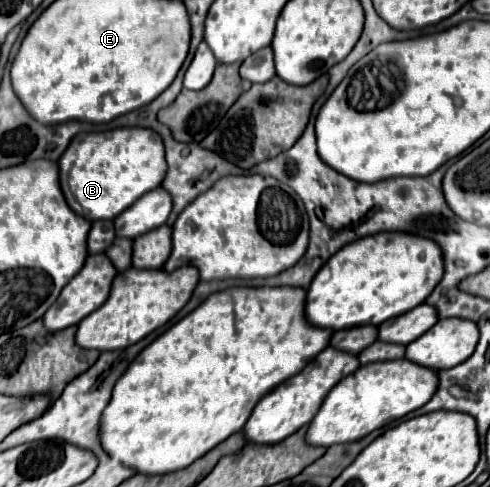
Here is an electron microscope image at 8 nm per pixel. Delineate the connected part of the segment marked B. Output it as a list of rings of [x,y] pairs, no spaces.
[[[115,128],[109,132],[81,132],[77,134],[65,154],[59,160],[61,168],[61,188],[67,198],[67,204],[71,210],[87,220],[113,220],[123,210],[127,210],[137,198],[141,198],[145,192],[155,190],[161,186],[165,174],[167,174],[167,162],[165,162],[165,146],[159,132],[151,128]]]

